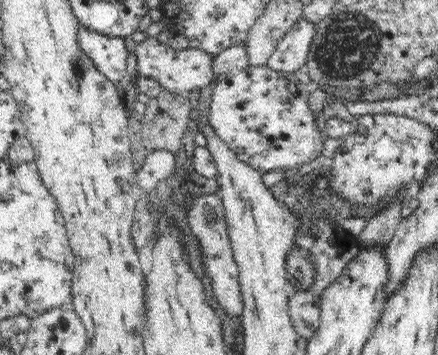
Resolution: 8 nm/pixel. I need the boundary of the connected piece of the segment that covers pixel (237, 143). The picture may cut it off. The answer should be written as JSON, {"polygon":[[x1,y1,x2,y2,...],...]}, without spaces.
{"polygon":[[251,66,243,70,235,71,229,74,225,74,221,79,218,80,214,88,212,89,212,100,210,103,210,112,208,115,208,122,213,127,214,132,217,133,224,143,232,149,237,156,237,159,244,161,251,167,258,169,259,171,275,171,276,169,281,170,285,173,286,177,299,176,298,168,305,164,313,162,317,157,321,155,323,149,323,143,325,143,325,137,318,126,317,117,310,108,310,92,311,86,304,84,299,78,296,77,295,73,285,73,283,71,275,71,265,66]]}

